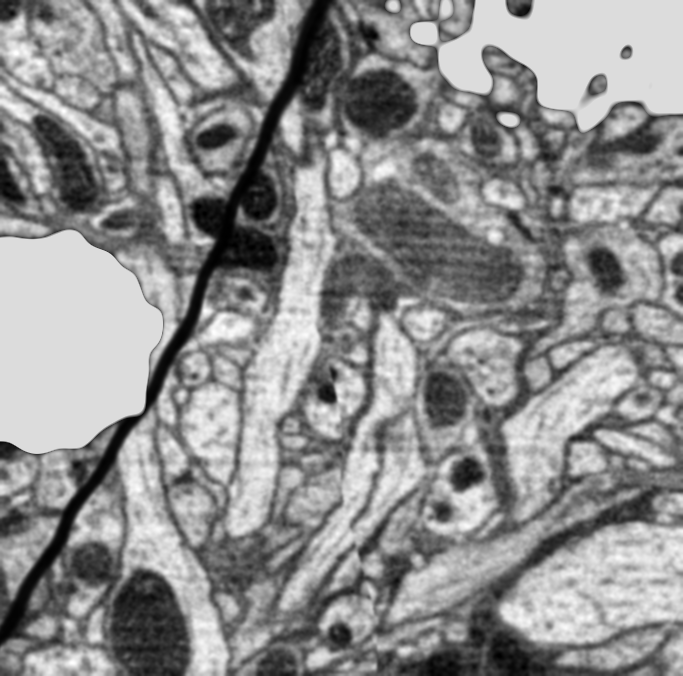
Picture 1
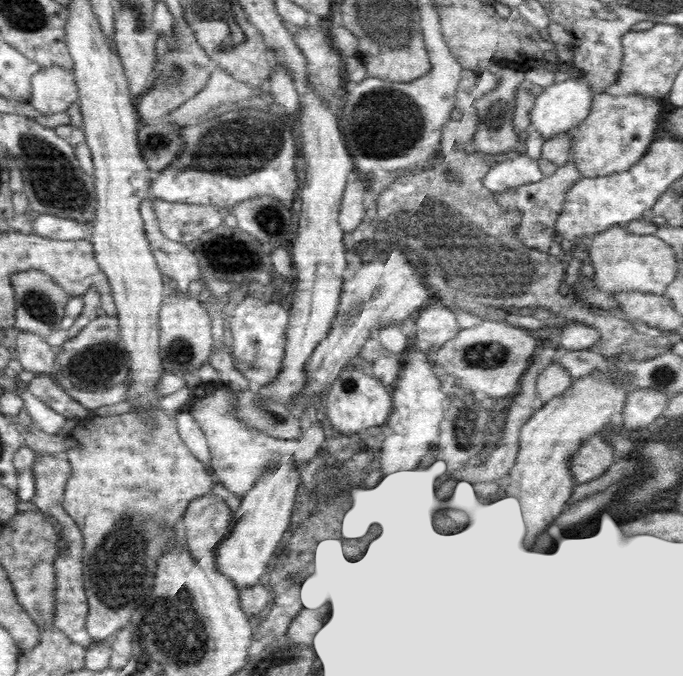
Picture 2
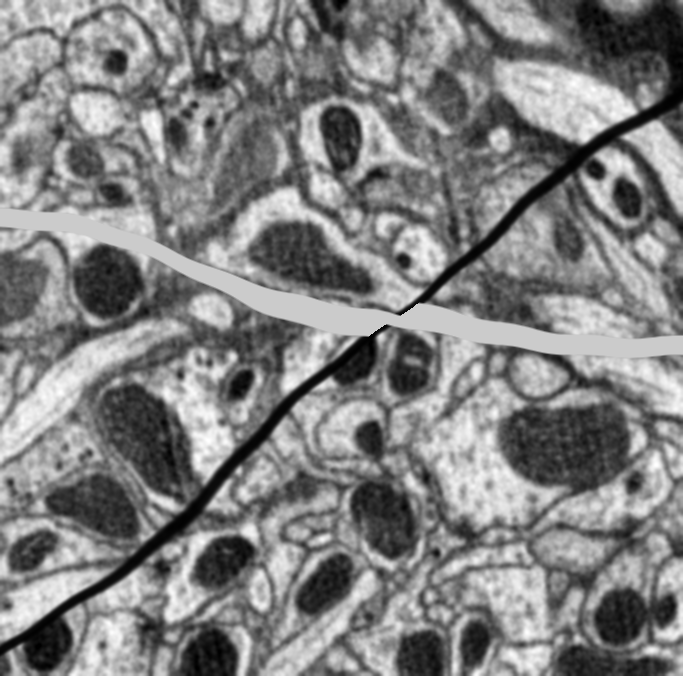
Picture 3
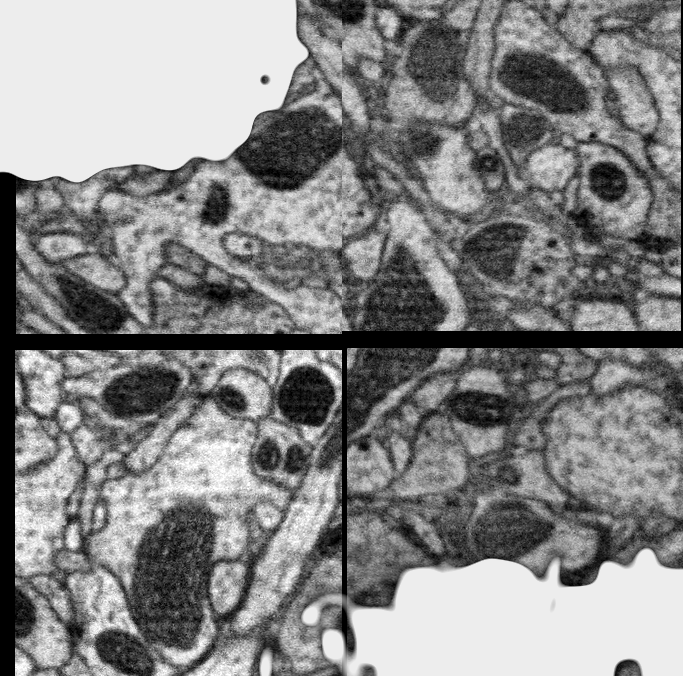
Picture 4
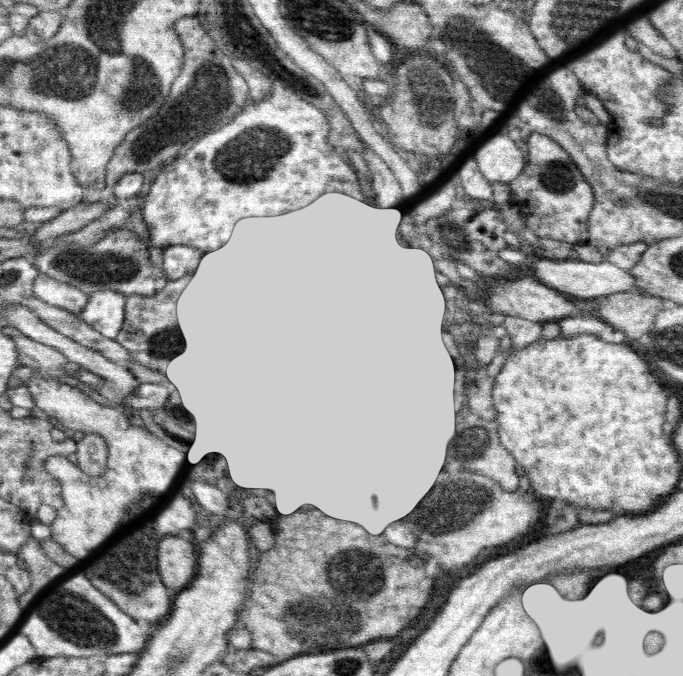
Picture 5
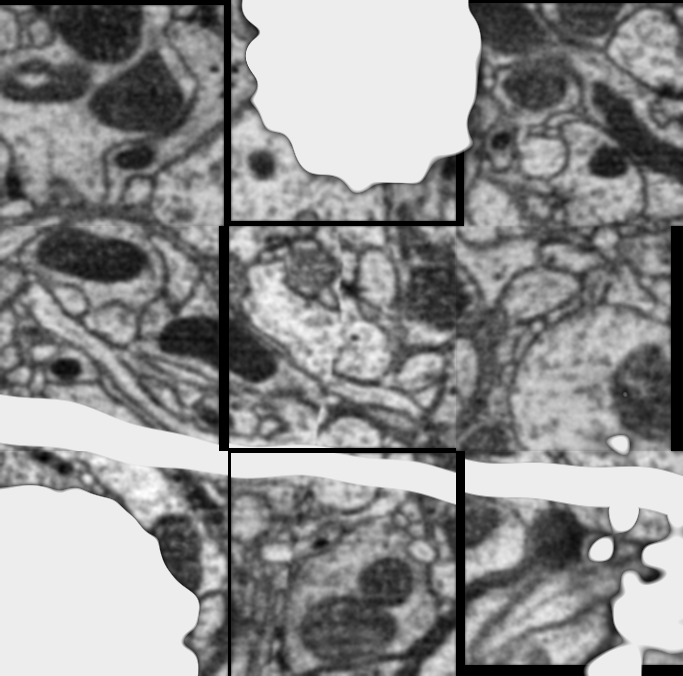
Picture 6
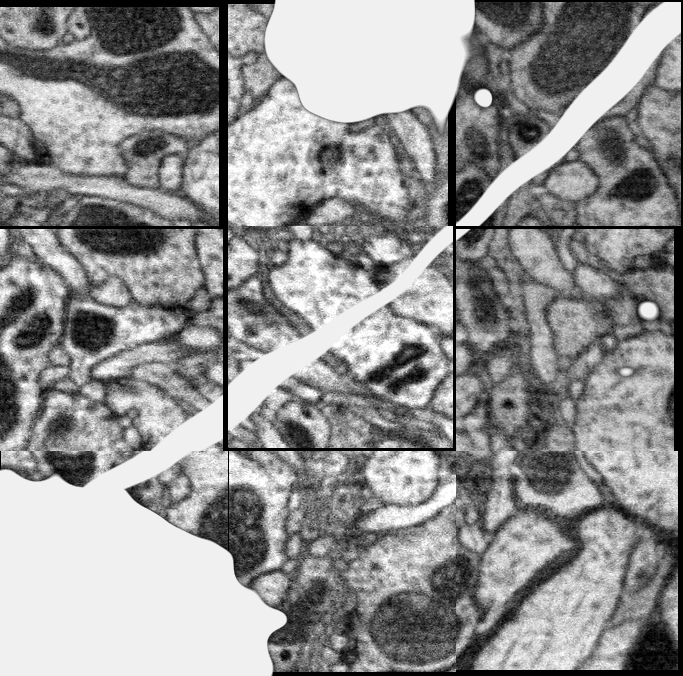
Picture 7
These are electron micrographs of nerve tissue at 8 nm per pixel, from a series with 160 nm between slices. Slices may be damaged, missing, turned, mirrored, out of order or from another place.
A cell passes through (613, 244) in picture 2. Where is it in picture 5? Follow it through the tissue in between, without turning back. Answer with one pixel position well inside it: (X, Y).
(634, 314)

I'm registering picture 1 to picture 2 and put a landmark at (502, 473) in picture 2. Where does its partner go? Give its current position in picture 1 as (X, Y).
(479, 477)

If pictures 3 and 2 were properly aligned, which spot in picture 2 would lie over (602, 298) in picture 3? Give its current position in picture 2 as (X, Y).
(257, 594)

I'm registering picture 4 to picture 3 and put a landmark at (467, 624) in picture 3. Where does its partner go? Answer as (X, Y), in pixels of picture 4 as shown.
(24, 455)

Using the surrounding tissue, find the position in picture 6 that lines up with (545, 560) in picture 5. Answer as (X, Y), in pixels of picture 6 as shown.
(588, 578)

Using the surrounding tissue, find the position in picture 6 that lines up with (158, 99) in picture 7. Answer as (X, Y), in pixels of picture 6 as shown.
(121, 114)

